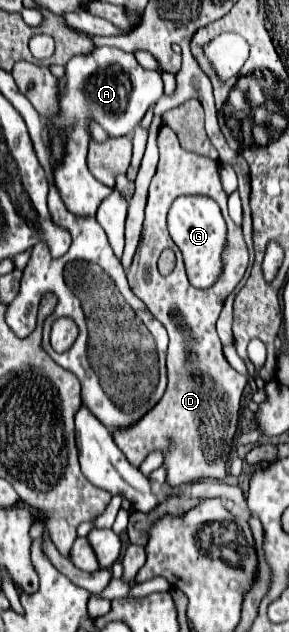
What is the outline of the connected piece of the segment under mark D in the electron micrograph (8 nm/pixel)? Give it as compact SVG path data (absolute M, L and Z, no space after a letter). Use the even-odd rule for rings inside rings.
M166 124L160 128L158 148L160 162L148 190L140 248L128 272L128 284L132 292L146 304L146 308L156 316L156 320L162 322L170 336L166 354L168 386L160 402L150 412L146 412L136 424L132 424L132 428L114 428L112 438L134 466L140 466L152 450L162 450L166 454L164 464L168 468L168 484L180 486L204 478L220 480L228 474L226 464L228 454L234 446L234 436L238 432L240 398L248 382L226 362L220 338L216 334L216 320L226 296L244 276L244 270L248 266L248 250L240 226L234 226L228 216L228 196L222 190L218 178L218 164L210 158L186 152L172 128L168 128ZM184 194L204 194L212 198L220 206L226 220L227 243L222 253L224 268L220 280L216 280L216 286L212 288L192 288L180 250L170 240L166 228L168 208L178 196ZM166 248L172 248L176 252L176 268L168 276L162 276L156 268L156 262Z

